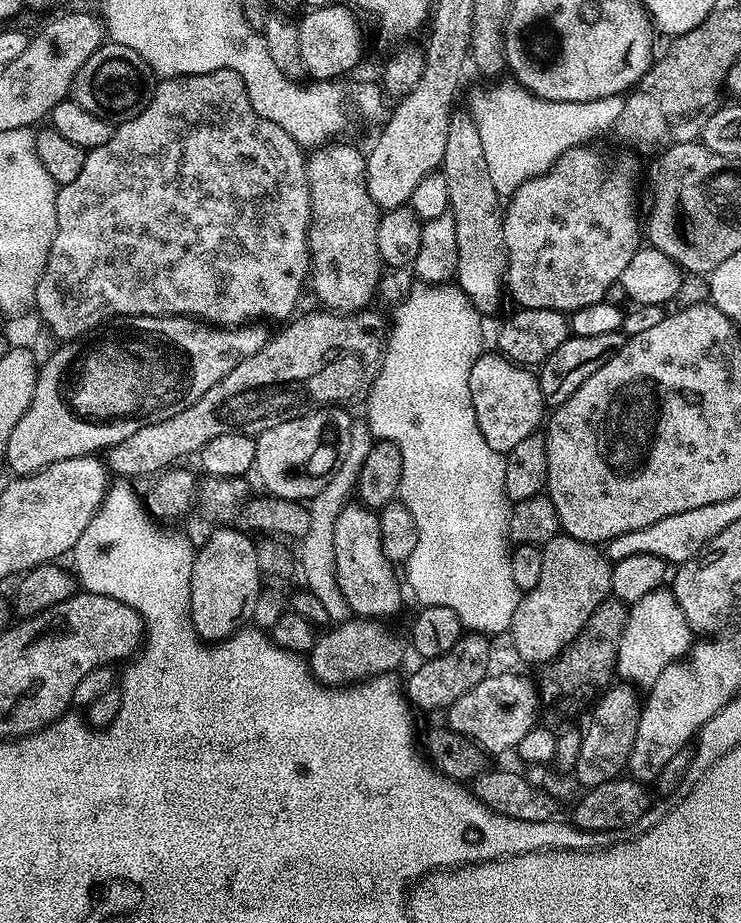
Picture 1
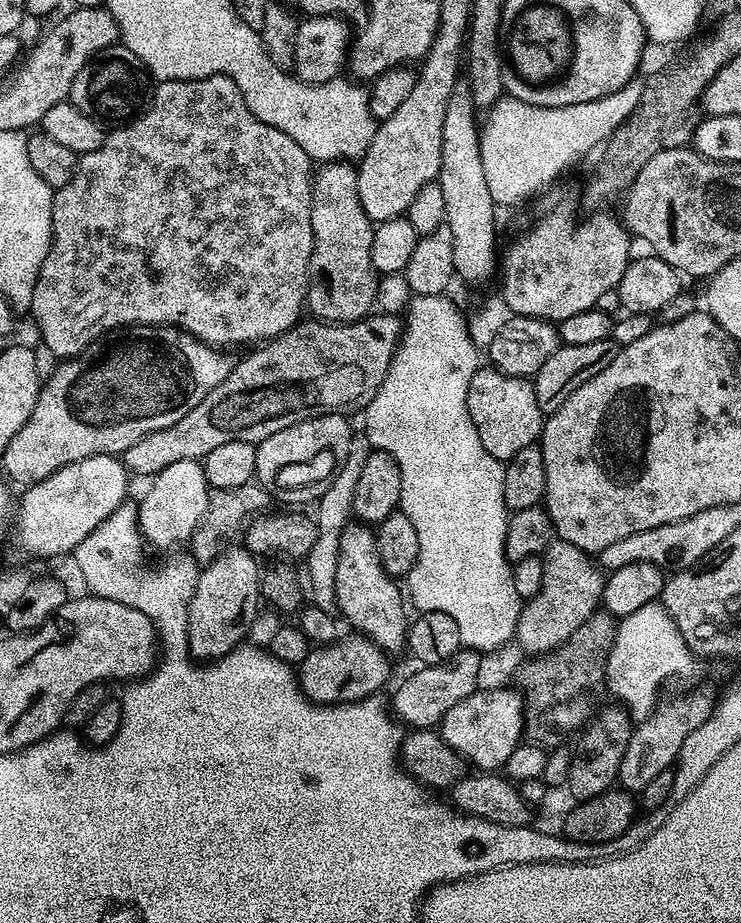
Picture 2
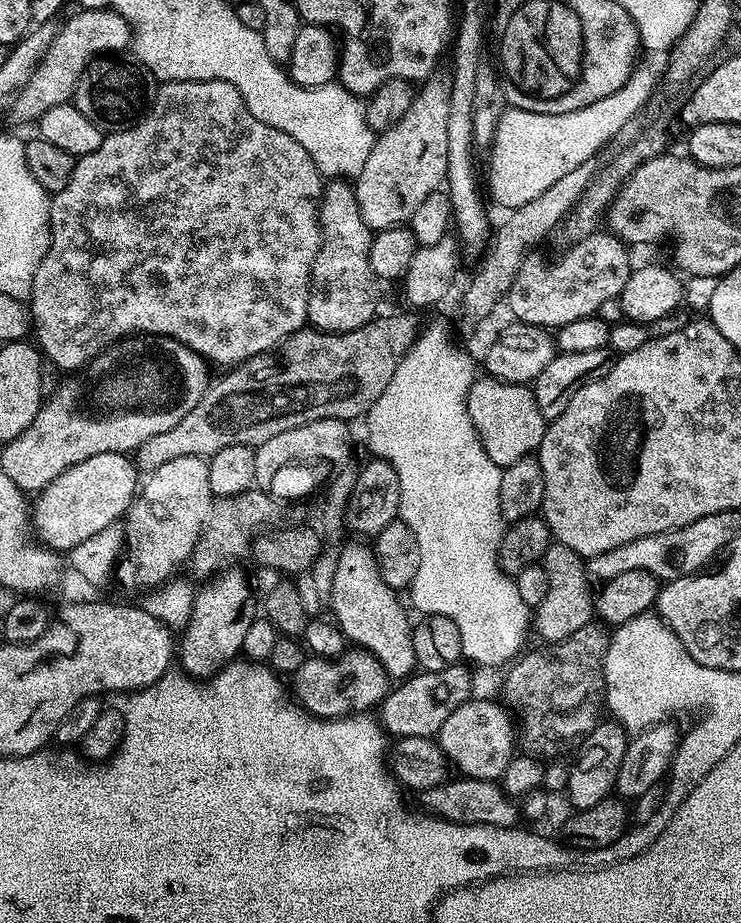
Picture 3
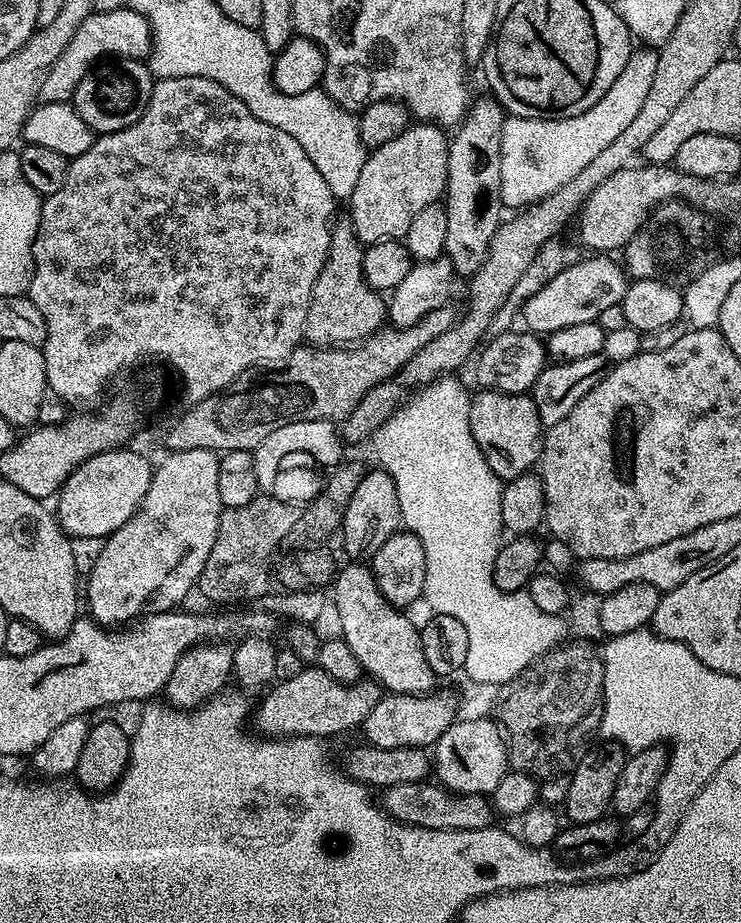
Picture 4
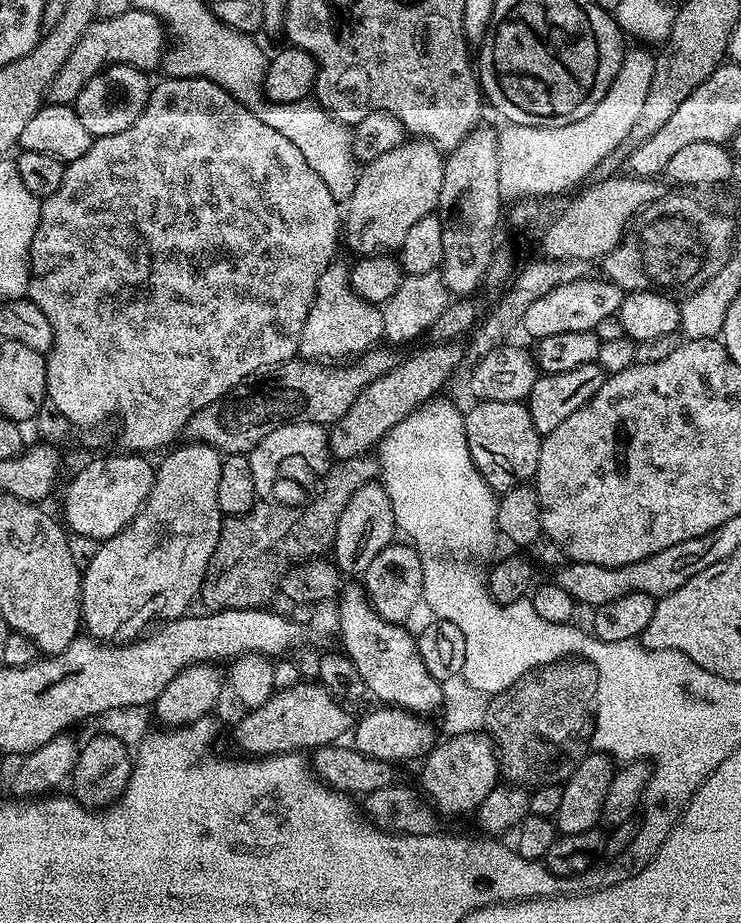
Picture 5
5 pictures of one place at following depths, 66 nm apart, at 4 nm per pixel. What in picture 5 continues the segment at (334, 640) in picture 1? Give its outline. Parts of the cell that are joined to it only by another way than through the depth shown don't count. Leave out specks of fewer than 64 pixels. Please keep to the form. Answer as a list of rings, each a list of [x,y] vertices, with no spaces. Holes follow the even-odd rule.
[[[301,682],[298,686],[287,688],[281,692],[273,692],[272,696],[258,708],[243,713],[244,717],[232,728],[232,736],[241,748],[241,753],[252,758],[261,756],[280,756],[283,752],[303,753],[304,748],[315,750],[323,744],[335,744],[341,739],[344,731],[347,733],[353,727],[354,720],[349,709],[343,708],[325,688],[316,682]]]

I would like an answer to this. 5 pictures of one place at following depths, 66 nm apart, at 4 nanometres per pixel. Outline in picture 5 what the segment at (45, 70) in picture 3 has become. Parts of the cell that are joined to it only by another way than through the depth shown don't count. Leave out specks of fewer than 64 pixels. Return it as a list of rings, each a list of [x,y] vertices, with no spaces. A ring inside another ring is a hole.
[[[137,7],[118,18],[97,18],[88,27],[86,34],[82,34],[82,42],[74,46],[74,51],[70,58],[66,58],[62,70],[58,70],[50,89],[51,103],[75,105],[78,94],[82,94],[82,86],[86,86],[86,82],[90,82],[94,74],[109,68],[112,64],[129,64],[145,70],[159,69],[166,55],[164,31],[166,32],[166,25],[159,16]]]

